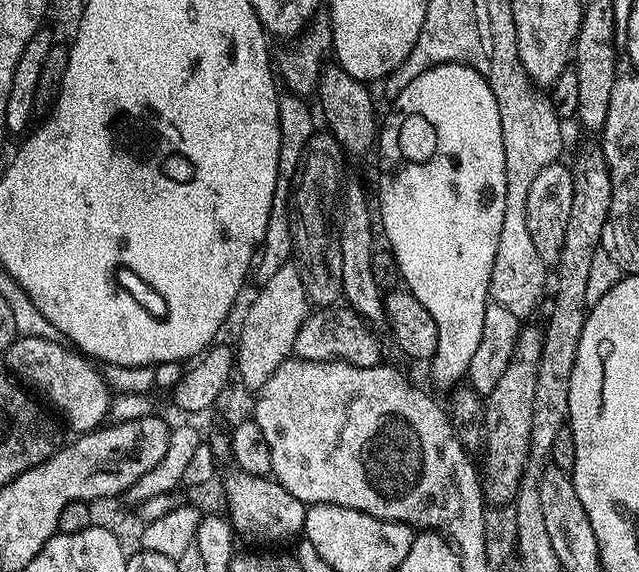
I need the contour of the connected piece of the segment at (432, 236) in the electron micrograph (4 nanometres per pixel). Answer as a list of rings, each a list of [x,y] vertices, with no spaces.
[[[446,63],[445,65],[434,66],[433,69],[426,70],[425,73],[421,73],[421,76],[415,78],[413,81],[409,81],[409,85],[405,85],[405,89],[401,89],[401,93],[395,100],[390,104],[391,112],[387,115],[387,120],[382,120],[381,130],[378,132],[377,140],[377,154],[379,153],[379,211],[377,207],[377,219],[381,224],[383,222],[383,235],[387,238],[387,243],[391,246],[391,251],[395,254],[395,263],[399,266],[399,275],[404,279],[406,290],[411,293],[413,297],[417,299],[425,307],[429,309],[429,315],[433,317],[433,321],[436,322],[437,327],[437,345],[435,354],[429,360],[429,375],[432,383],[439,389],[452,390],[456,388],[466,378],[468,371],[468,365],[473,358],[473,354],[477,350],[477,345],[480,344],[481,340],[481,328],[484,326],[484,318],[487,304],[489,302],[489,281],[490,274],[493,270],[494,258],[496,256],[497,243],[501,238],[502,221],[504,220],[505,214],[505,141],[501,137],[501,113],[497,109],[497,97],[493,97],[493,89],[489,89],[488,82],[485,81],[485,77],[481,77],[481,73],[477,73],[477,69],[473,69],[471,66],[465,66],[463,63]]]

